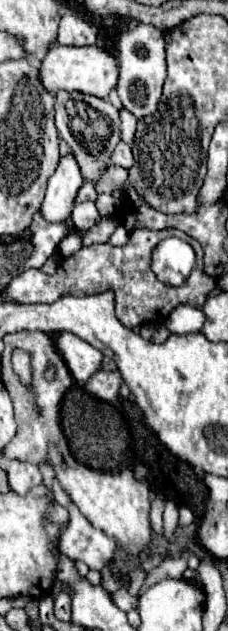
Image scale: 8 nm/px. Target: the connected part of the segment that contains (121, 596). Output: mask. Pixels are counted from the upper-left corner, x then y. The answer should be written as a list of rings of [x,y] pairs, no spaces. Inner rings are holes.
[[[120,588],[116,594],[114,594],[114,604],[120,608],[120,610],[124,610],[124,612],[130,612],[130,610],[134,610],[136,606],[138,606],[138,596],[130,596],[128,592],[126,592],[126,588]]]

